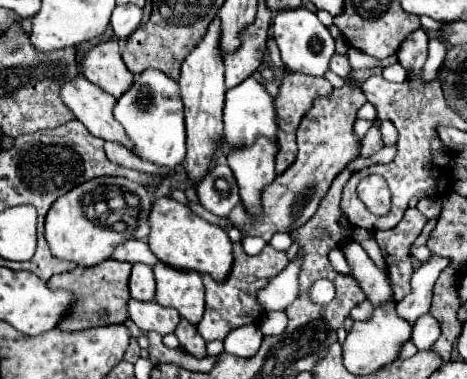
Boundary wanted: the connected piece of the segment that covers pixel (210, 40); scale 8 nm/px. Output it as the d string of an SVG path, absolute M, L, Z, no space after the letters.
M214 18L206 30L206 34L198 40L194 50L182 62L182 76L178 80L180 94L184 100L186 112L186 134L188 134L188 154L184 168L188 176L198 182L204 178L208 170L208 162L214 156L214 138L222 134L222 102L224 102L224 64L222 64L222 50L220 50L220 36L222 36L222 22Z

